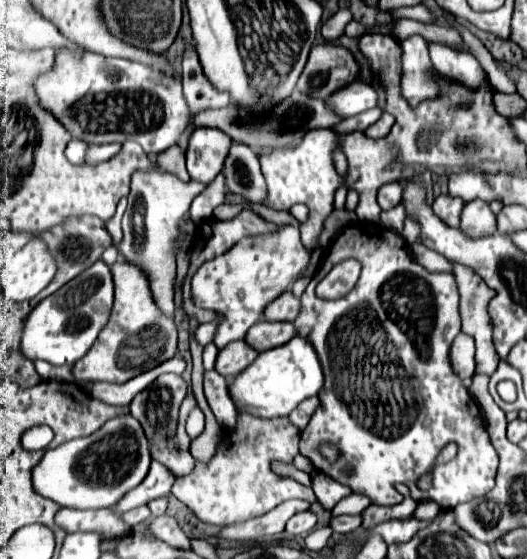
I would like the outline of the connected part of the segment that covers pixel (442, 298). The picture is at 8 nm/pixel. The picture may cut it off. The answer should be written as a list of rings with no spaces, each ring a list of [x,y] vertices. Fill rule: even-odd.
[[[351,224],[347,226],[327,248],[323,266],[307,284],[303,296],[303,314],[295,320],[295,328],[301,336],[307,336],[315,350],[325,372],[325,386],[319,392],[319,408],[311,416],[311,422],[301,432],[299,454],[309,458],[313,466],[333,480],[339,480],[351,486],[353,492],[365,494],[373,504],[389,506],[399,504],[403,494],[397,490],[397,484],[409,488],[409,496],[415,502],[433,500],[443,510],[451,510],[461,502],[481,498],[495,486],[497,474],[497,452],[489,442],[483,416],[479,416],[479,406],[471,404],[471,394],[463,386],[461,378],[453,372],[449,350],[457,334],[461,332],[459,316],[459,290],[455,276],[451,272],[429,272],[405,250],[403,238],[381,224]],[[343,258],[357,258],[363,264],[359,282],[355,288],[339,300],[319,300],[315,296],[315,282],[319,282],[325,272],[329,272]],[[401,356],[415,356],[415,370],[411,370],[409,360]],[[321,442],[331,442],[339,446],[341,458],[335,464],[325,462],[315,448]],[[449,442],[459,446],[459,452],[453,460],[437,464],[441,448]],[[423,474],[431,474],[431,488],[419,490],[417,480]]]

